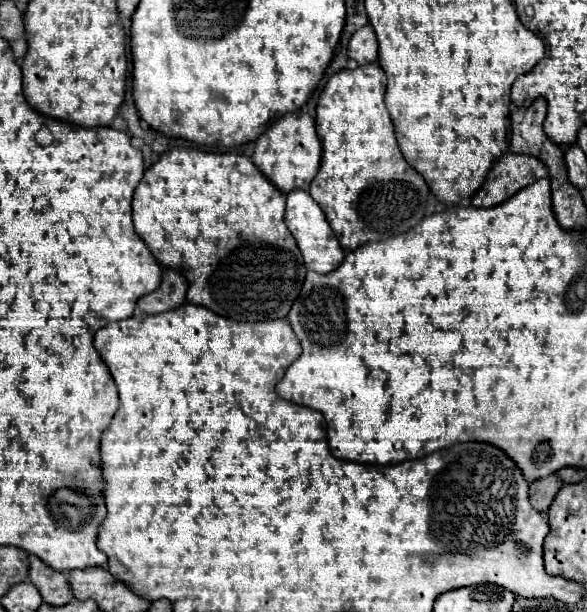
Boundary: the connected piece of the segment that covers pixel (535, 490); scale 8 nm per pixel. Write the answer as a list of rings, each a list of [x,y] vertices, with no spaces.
[[[549,475],[545,479],[539,479],[539,481],[533,481],[529,485],[529,501],[531,505],[535,507],[535,511],[539,513],[547,513],[547,509],[551,507],[557,491],[563,487],[561,479],[555,477],[555,475]]]

